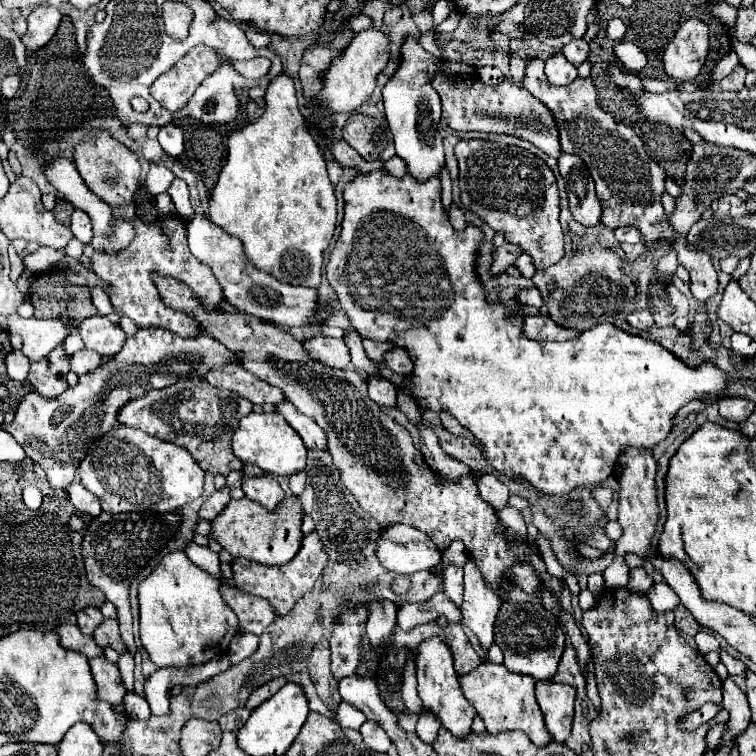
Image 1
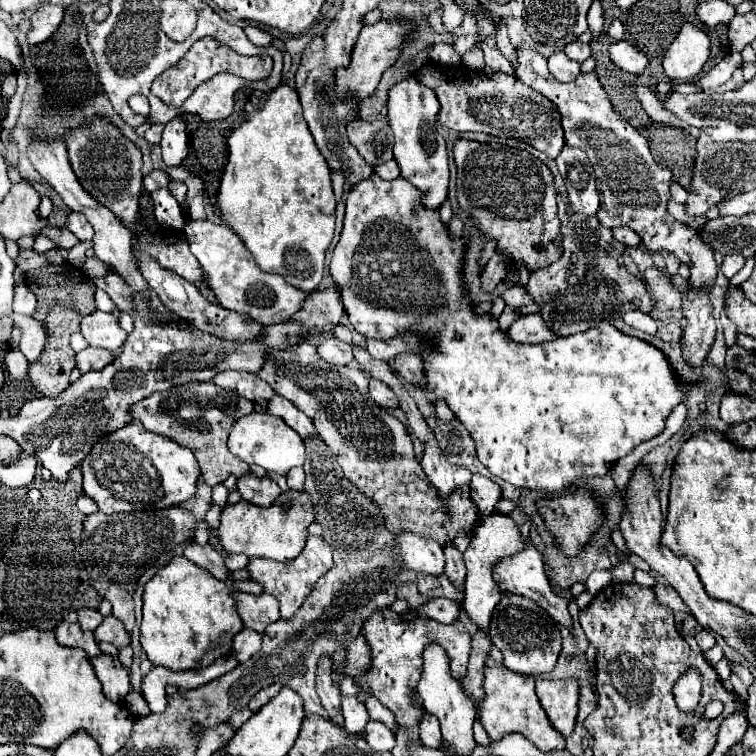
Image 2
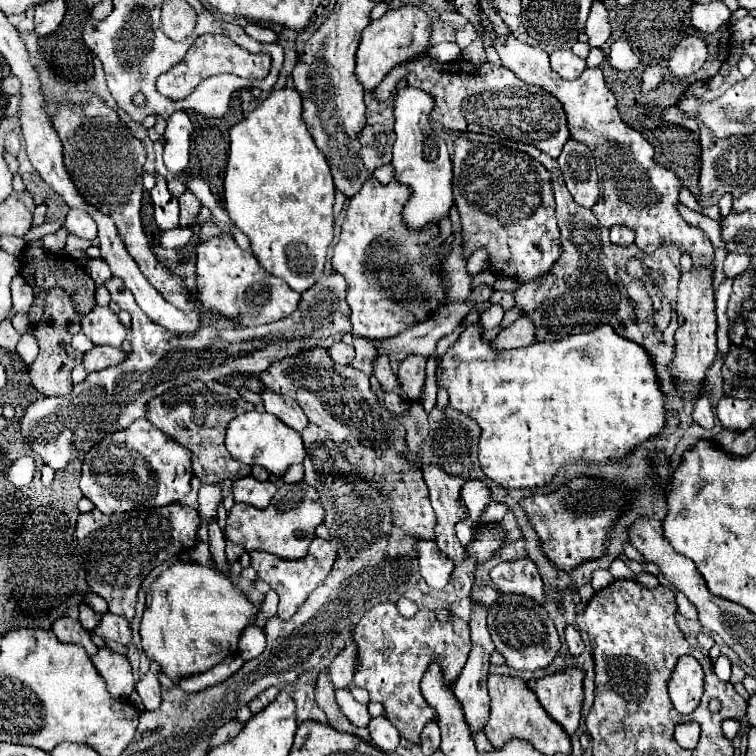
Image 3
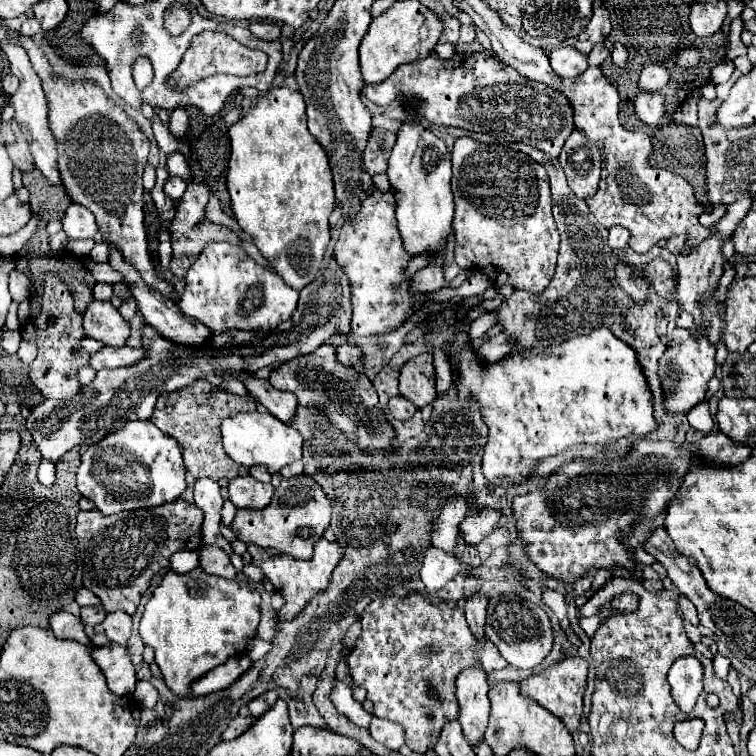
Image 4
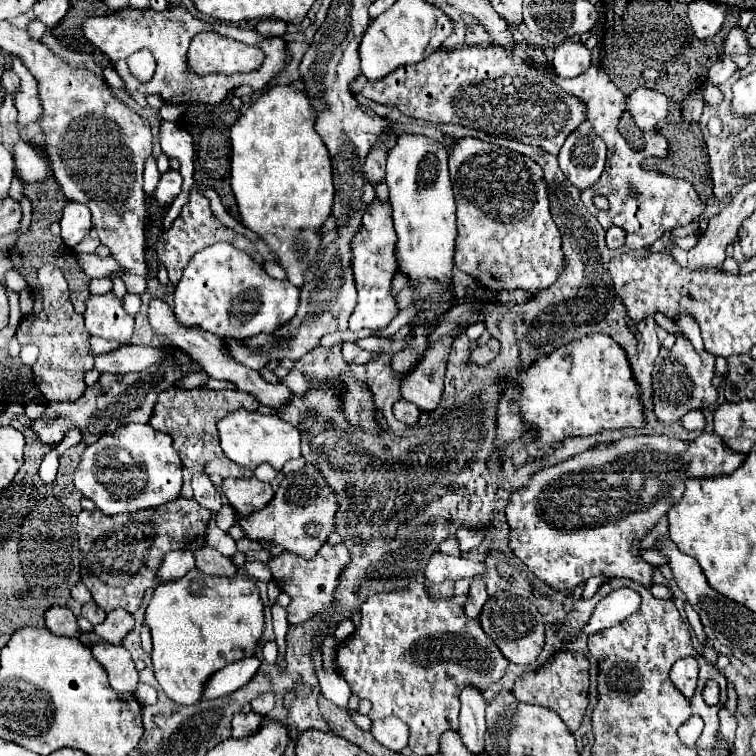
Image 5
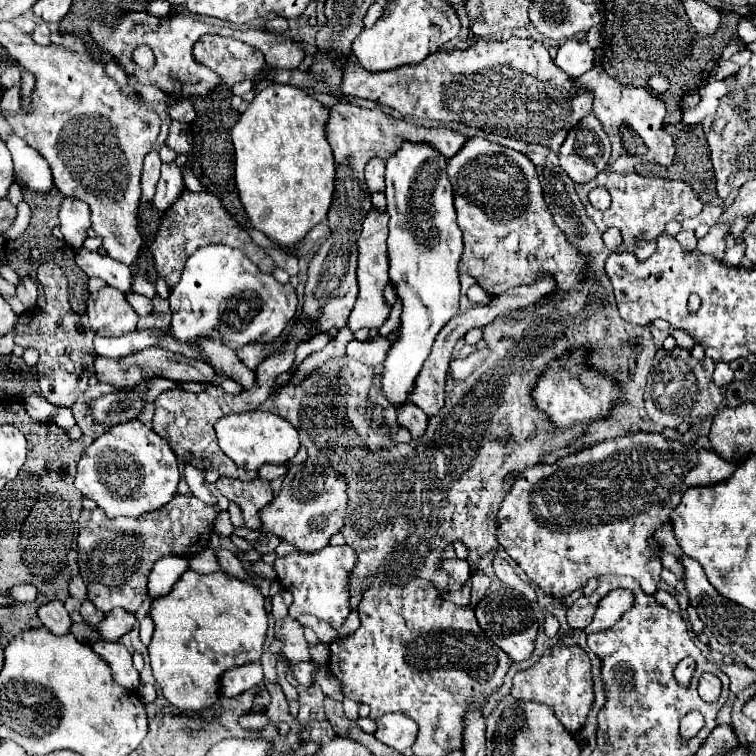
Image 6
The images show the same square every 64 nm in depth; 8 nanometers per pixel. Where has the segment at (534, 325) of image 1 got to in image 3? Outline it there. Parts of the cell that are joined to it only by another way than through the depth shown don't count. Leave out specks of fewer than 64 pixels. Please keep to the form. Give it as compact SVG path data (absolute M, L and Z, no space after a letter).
M518 318L512 326L500 330L500 334L492 340L492 348L496 352L502 350L510 350L510 348L522 348L522 346L530 346L534 344L534 328L530 328L530 320L522 320Z

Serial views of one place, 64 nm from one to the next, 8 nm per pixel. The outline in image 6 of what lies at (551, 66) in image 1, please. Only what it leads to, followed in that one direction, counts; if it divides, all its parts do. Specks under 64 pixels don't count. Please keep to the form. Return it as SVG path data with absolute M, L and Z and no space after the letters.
M566 40L556 58L554 58L556 66L560 66L562 70L568 72L568 76L578 78L582 74L586 74L594 64L594 52L586 42L578 42L578 40Z

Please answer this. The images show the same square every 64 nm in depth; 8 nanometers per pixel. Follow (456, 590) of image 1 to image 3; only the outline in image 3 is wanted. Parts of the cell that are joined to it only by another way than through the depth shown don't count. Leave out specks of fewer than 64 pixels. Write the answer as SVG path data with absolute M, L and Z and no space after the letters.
M426 466L424 480L430 490L430 502L436 514L436 526L434 526L434 542L450 556L454 558L456 566L462 562L464 546L458 542L454 524L468 518L468 510L460 506L460 490L464 482L460 478L448 476L440 466Z

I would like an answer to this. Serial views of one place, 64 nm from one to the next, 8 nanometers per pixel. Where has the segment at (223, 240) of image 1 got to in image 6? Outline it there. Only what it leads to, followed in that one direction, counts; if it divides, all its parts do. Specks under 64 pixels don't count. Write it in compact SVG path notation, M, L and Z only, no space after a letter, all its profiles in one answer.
M216 244L216 246L204 246L198 248L186 262L186 268L182 272L180 282L170 290L170 312L172 312L172 320L168 330L160 332L160 330L132 330L120 338L96 338L96 354L98 356L108 356L108 358L126 358L130 354L142 352L150 346L158 346L158 340L162 336L172 336L174 340L182 342L182 344L196 344L198 338L210 336L216 340L224 340L224 344L228 344L232 350L242 348L244 344L250 342L274 342L282 330L286 328L288 320L294 316L296 312L296 292L290 284L280 284L274 280L274 276L260 272L240 250L234 250L230 246L224 244Z

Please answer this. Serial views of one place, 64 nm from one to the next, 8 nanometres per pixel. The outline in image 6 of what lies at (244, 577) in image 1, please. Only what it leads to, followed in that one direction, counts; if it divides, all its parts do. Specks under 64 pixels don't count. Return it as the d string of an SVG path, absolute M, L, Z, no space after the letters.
M326 546L322 552L312 554L288 554L282 558L276 558L274 568L278 572L278 580L286 590L294 594L294 604L290 606L290 618L298 618L300 614L312 614L334 628L338 628L344 618L350 614L350 574L356 566L356 552L350 546Z

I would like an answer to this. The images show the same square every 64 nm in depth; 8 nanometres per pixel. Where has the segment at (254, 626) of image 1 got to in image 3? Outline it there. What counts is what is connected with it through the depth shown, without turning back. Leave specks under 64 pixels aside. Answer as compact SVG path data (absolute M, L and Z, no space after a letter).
M270 590L266 594L266 600L264 600L264 608L262 612L258 614L258 620L256 620L256 626L264 626L274 614L276 614L276 606L278 606L278 594L274 590Z

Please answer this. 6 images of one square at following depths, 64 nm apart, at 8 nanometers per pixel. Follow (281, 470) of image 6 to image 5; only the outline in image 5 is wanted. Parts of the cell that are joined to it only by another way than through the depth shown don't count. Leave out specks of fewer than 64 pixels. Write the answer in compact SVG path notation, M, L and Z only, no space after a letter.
M260 464L256 470L254 470L254 476L258 478L258 480L264 480L264 482L272 482L276 476L278 476L278 472L270 466L270 464Z

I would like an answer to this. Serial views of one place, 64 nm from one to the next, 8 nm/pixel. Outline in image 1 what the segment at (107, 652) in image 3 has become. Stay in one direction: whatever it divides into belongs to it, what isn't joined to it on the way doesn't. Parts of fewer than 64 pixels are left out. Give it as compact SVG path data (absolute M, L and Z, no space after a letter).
M100 656L90 660L90 668L98 686L98 698L110 704L122 704L126 688L124 688L118 664L112 664L104 656Z

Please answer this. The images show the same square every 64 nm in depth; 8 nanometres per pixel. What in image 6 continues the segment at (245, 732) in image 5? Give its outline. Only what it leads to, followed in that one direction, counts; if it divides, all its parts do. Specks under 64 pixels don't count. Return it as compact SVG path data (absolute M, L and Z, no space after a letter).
M250 712L240 718L240 724L248 730L262 730L268 724L268 716L262 712Z

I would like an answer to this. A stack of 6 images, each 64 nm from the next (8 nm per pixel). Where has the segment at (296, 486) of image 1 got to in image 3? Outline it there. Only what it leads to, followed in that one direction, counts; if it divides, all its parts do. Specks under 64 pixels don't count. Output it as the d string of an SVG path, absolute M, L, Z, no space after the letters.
M296 464L296 466L290 466L284 474L282 474L282 482L286 484L292 484L292 482L300 482L304 478L304 468L302 464Z

